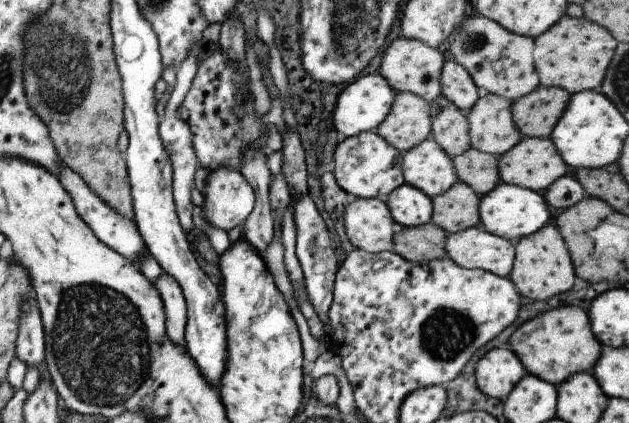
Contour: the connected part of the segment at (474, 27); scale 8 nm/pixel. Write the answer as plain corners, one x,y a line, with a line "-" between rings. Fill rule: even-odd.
468,16
454,35
450,36
448,49
452,57
475,78
483,93
507,97
511,102
522,99
542,85
535,65
535,38
507,30
497,21
483,16

